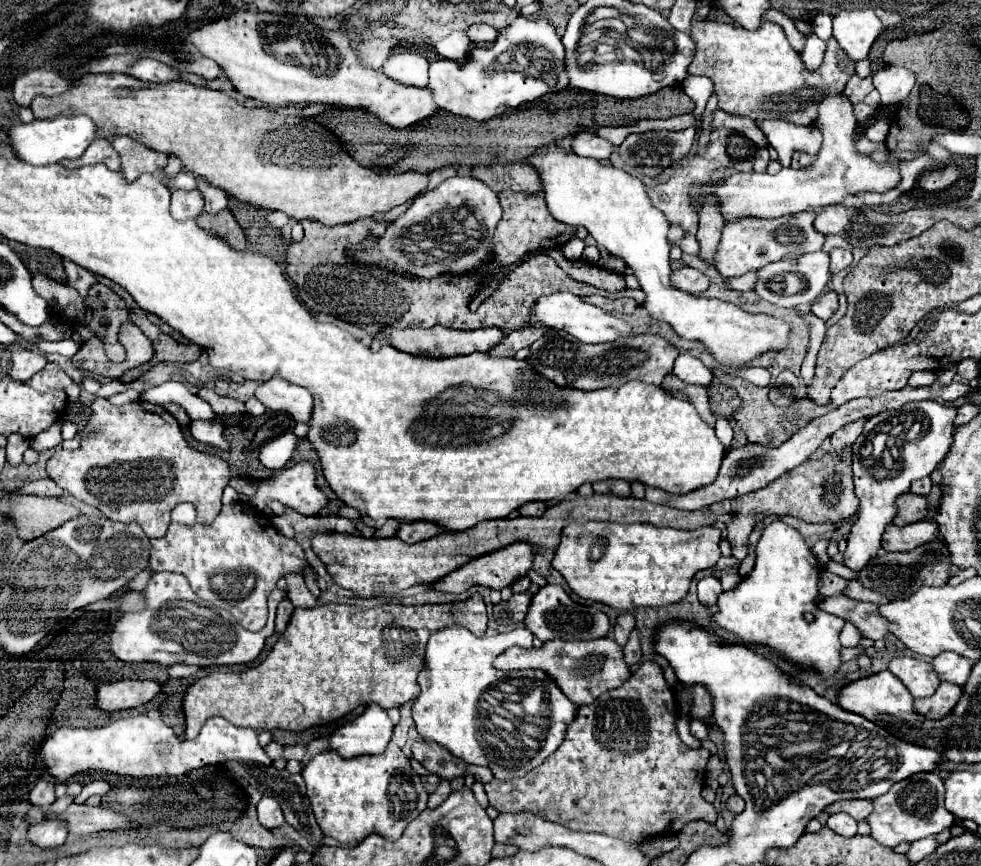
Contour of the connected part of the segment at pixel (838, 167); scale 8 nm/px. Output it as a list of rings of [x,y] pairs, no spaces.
[[[829,94],[823,98],[819,104],[819,118],[815,124],[821,134],[823,134],[823,144],[821,150],[815,158],[815,162],[807,168],[783,168],[777,174],[757,174],[757,172],[737,172],[725,178],[713,192],[719,196],[721,212],[725,220],[737,220],[741,216],[759,216],[759,218],[779,218],[785,214],[797,214],[803,210],[817,210],[819,206],[829,206],[829,204],[841,204],[847,196],[855,196],[859,192],[889,192],[901,182],[899,174],[899,158],[891,158],[887,162],[875,162],[867,154],[861,154],[855,148],[855,140],[851,134],[855,134],[855,116],[853,116],[853,104],[849,102],[847,96],[843,94]]]

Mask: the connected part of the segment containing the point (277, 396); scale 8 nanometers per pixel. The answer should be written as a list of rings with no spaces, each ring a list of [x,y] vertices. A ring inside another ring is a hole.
[[[271,378],[263,382],[255,396],[273,412],[287,412],[295,418],[295,422],[307,424],[313,412],[313,396],[307,388],[295,386],[283,378]]]

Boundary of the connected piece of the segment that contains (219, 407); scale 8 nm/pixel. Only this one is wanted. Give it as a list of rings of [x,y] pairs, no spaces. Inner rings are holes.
[[[199,388],[197,392],[199,398],[205,398],[207,404],[213,408],[215,414],[219,416],[233,416],[233,414],[243,414],[245,412],[245,404],[235,400],[235,398],[227,398],[227,396],[219,396],[215,394],[215,390],[211,388]]]

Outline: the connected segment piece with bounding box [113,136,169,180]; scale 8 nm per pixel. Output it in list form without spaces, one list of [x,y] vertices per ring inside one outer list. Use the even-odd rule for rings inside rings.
[[[117,136],[113,140],[113,148],[121,156],[121,170],[127,180],[135,180],[135,176],[143,172],[155,172],[159,168],[165,168],[169,160],[165,152],[151,152],[151,148],[139,144],[137,140],[131,140],[129,136]]]

